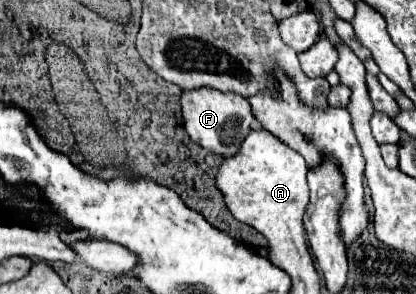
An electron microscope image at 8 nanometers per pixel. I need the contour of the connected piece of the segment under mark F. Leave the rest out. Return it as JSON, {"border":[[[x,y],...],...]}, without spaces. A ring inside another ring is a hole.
{"border":[[[199,88],[183,92],[181,108],[185,118],[185,130],[191,136],[191,140],[221,158],[235,156],[241,150],[241,144],[249,134],[251,126],[255,124],[255,116],[251,114],[251,104],[247,98],[233,92],[231,94],[219,92],[215,88]]]}

